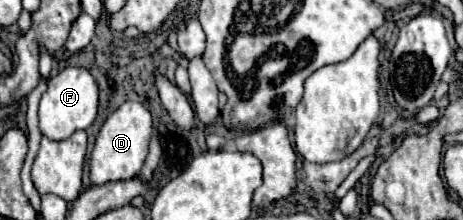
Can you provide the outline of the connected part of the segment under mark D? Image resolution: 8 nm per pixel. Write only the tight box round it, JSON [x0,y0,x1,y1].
[89,102,153,186]

